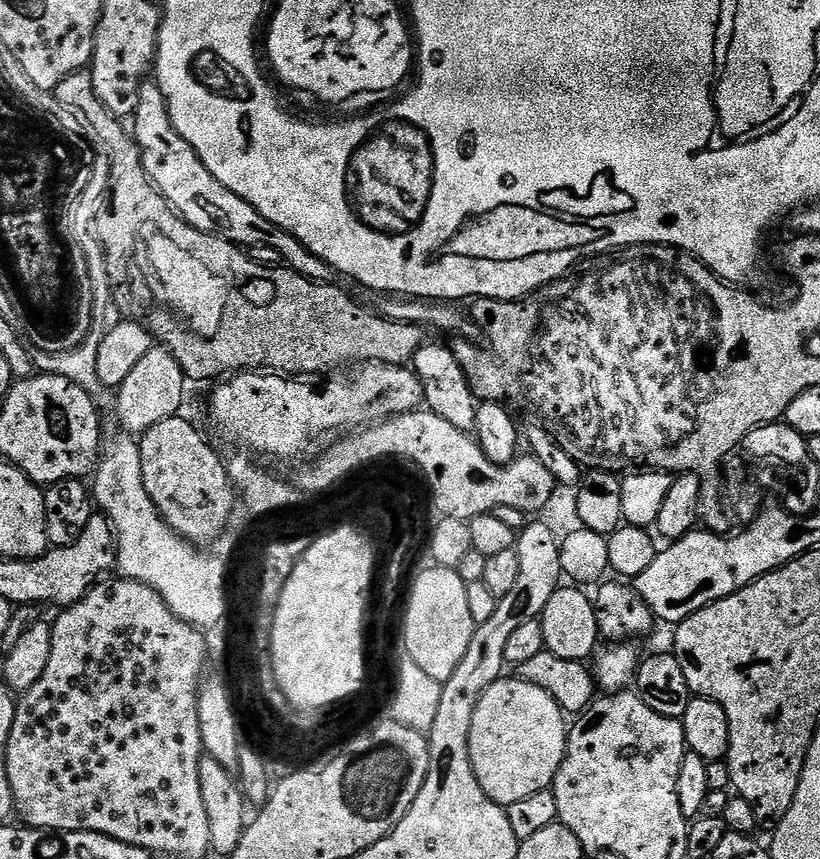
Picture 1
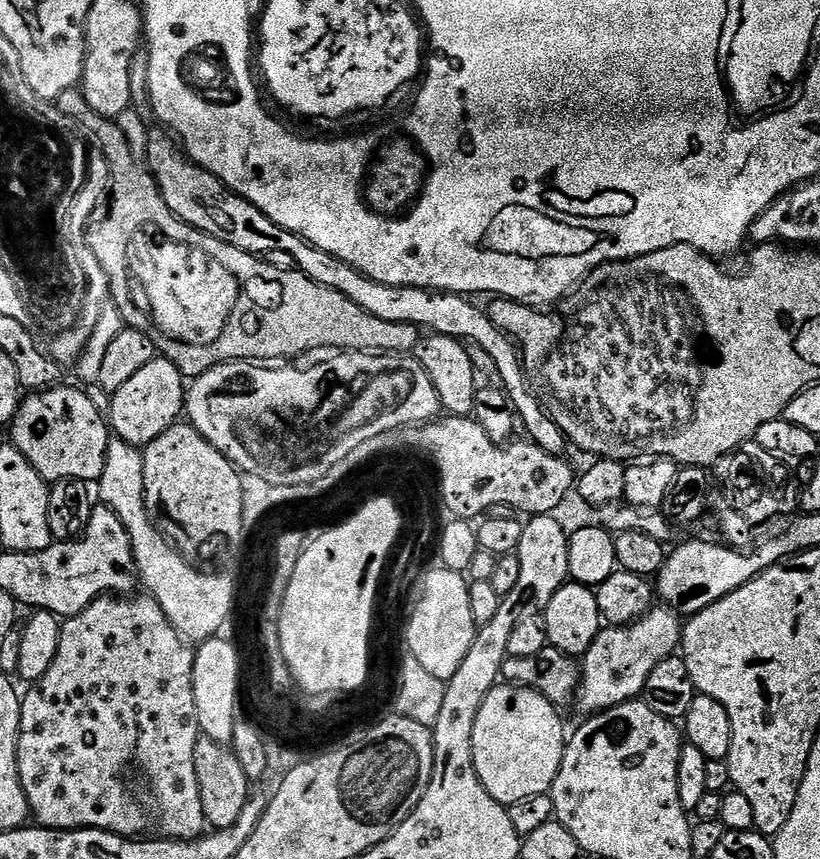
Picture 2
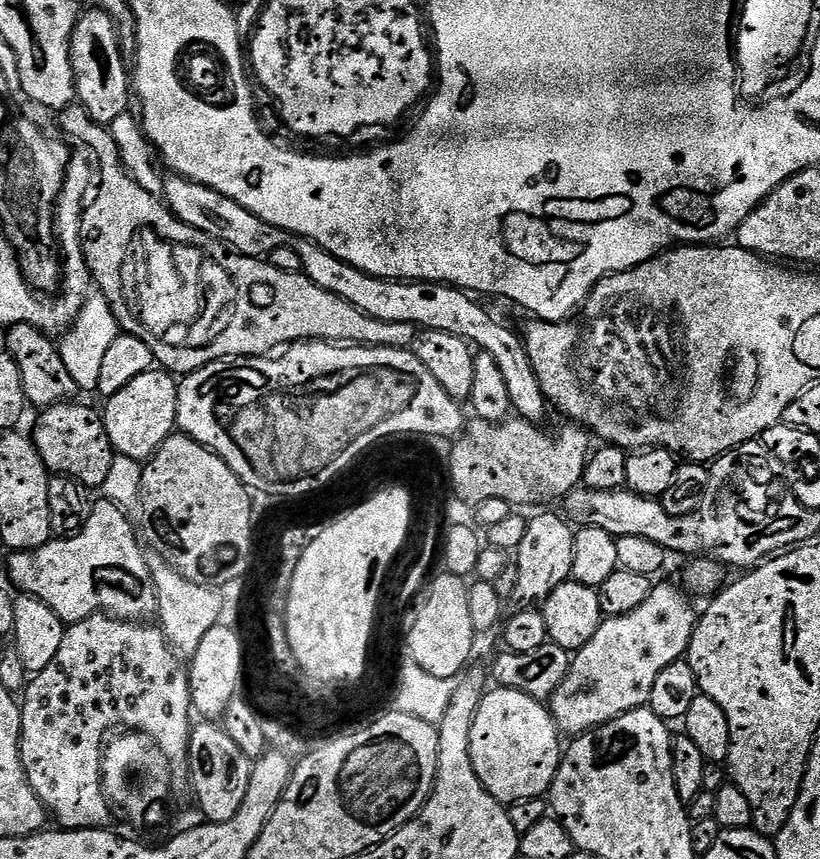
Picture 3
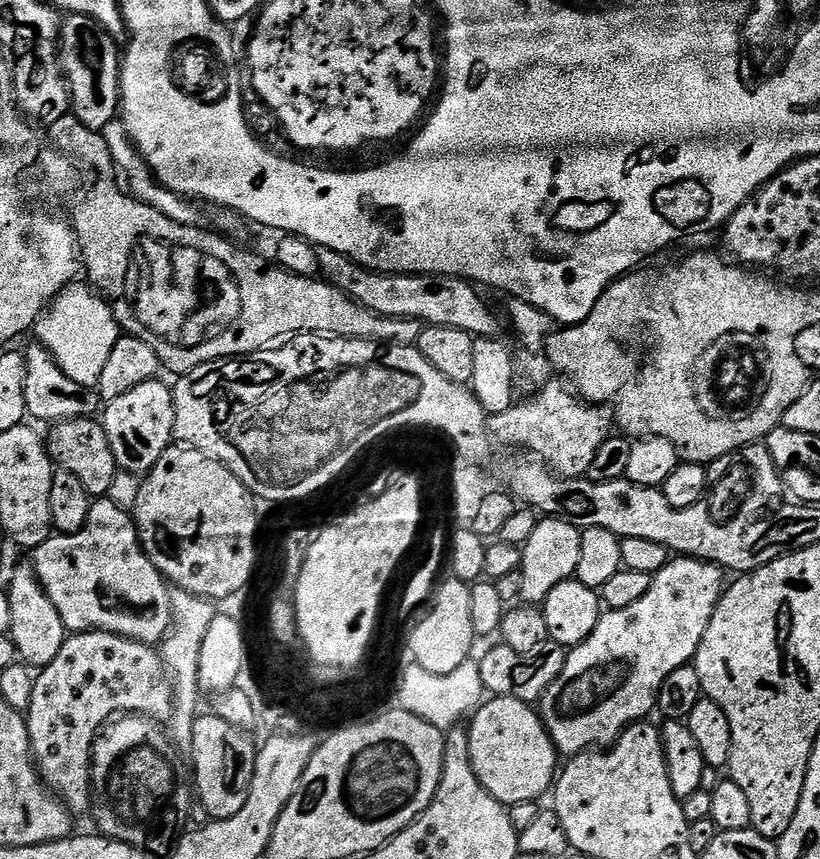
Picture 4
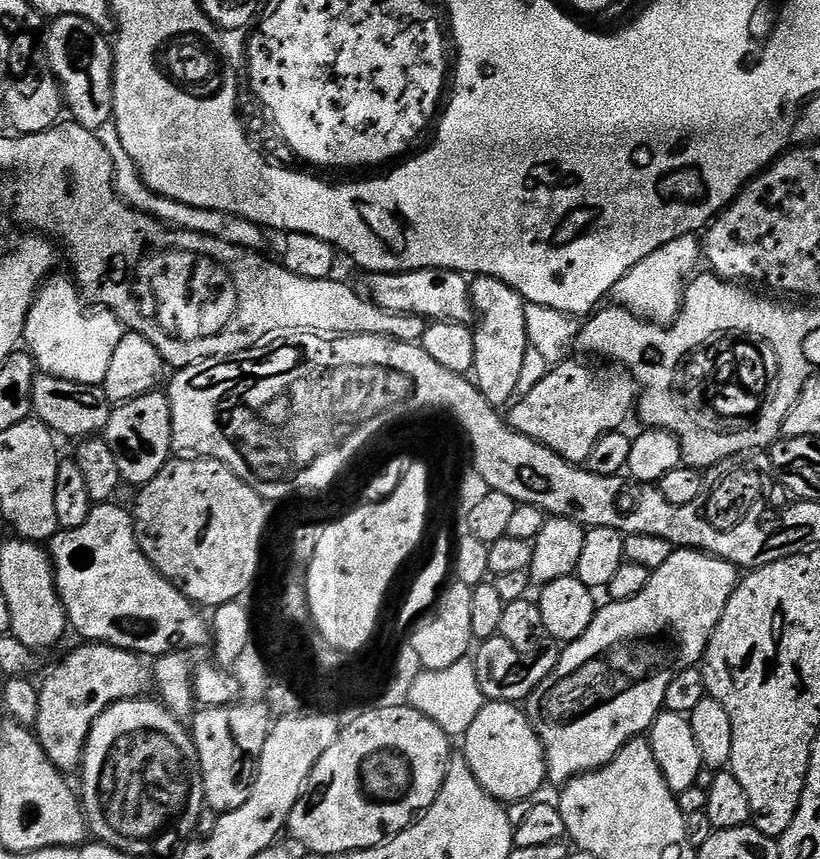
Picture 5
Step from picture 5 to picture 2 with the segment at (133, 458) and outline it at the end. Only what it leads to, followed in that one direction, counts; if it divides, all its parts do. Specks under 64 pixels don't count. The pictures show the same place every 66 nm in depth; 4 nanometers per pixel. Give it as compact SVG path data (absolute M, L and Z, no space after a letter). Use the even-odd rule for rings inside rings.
M157 358L146 362L122 390L111 393L113 408L107 409L106 416L110 421L110 428L117 437L132 444L138 449L154 442L158 434L162 434L171 424L177 423L184 412L186 399L186 378L174 366L174 362Z

